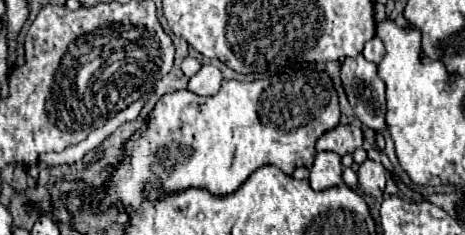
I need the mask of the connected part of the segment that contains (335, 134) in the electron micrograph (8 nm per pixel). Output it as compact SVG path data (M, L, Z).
M339 124L316 141L316 151L334 151L338 155L354 153L363 143L362 130L355 125Z

